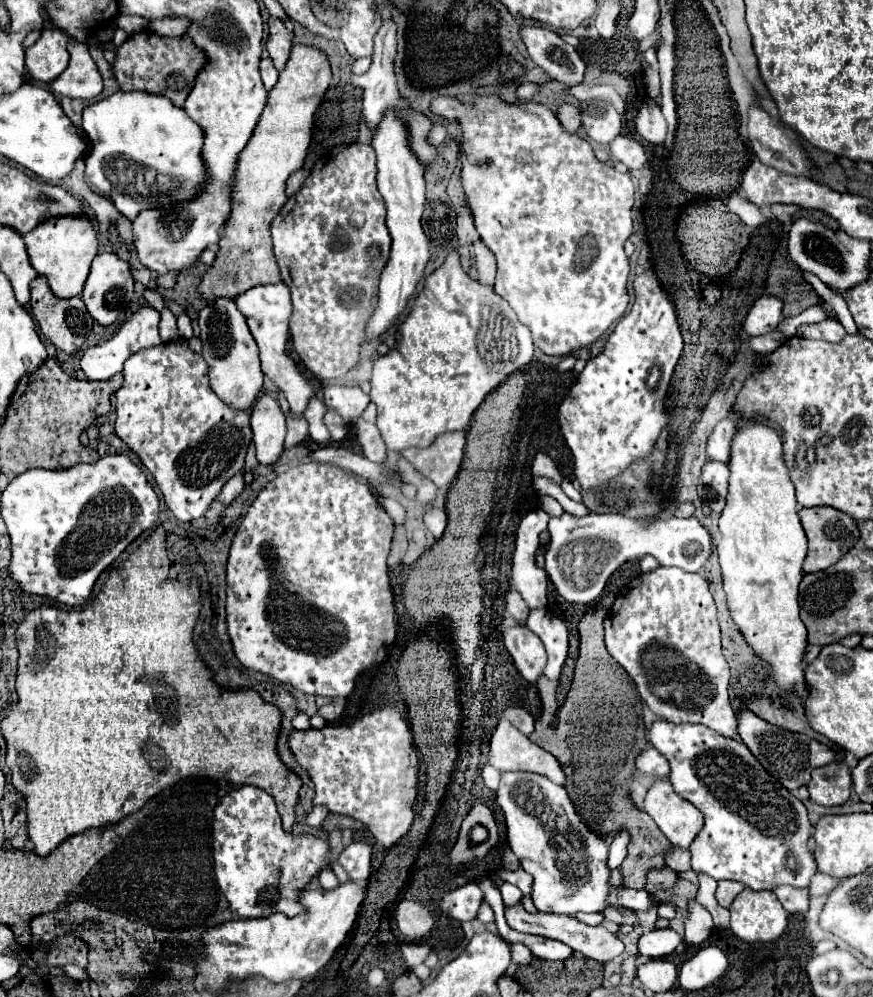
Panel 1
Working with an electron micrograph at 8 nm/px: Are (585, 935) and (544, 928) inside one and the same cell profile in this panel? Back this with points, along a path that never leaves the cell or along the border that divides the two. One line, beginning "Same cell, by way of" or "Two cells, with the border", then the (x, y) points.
Same cell, by way of (565, 927)

